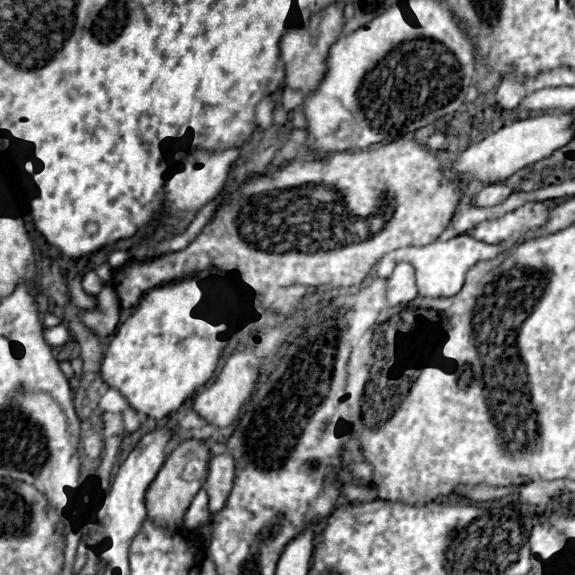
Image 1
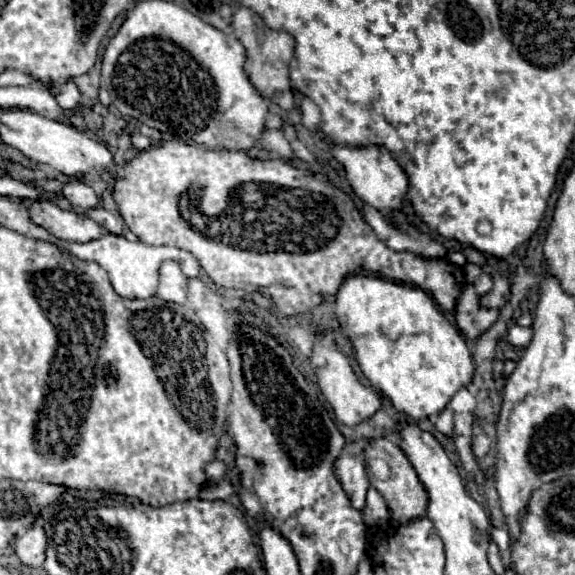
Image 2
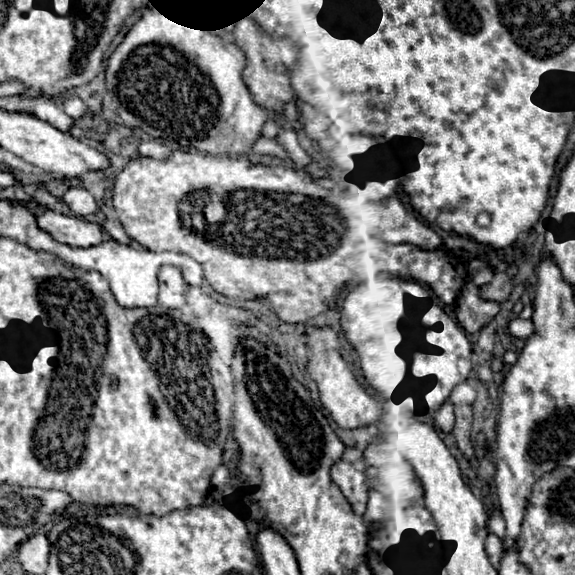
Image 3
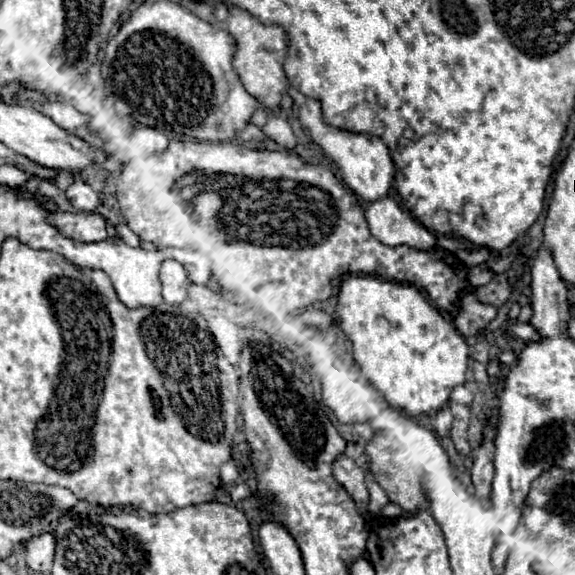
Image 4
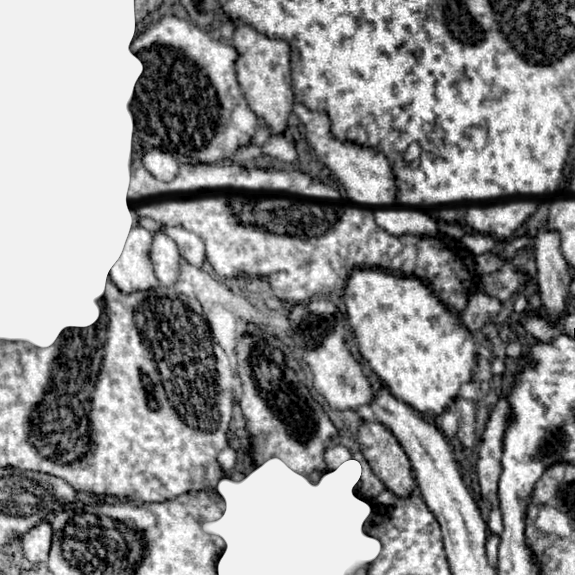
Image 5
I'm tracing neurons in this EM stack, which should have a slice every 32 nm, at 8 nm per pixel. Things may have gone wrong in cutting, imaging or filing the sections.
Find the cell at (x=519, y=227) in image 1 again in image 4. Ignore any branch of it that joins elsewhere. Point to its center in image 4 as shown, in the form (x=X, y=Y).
(x=84, y=228)

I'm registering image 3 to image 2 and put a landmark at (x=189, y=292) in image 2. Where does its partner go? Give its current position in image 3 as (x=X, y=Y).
(x=190, y=299)

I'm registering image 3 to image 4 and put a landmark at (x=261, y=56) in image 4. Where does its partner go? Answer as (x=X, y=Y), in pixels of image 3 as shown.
(x=267, y=68)

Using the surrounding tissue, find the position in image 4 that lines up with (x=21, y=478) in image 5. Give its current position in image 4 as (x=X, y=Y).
(x=26, y=489)

